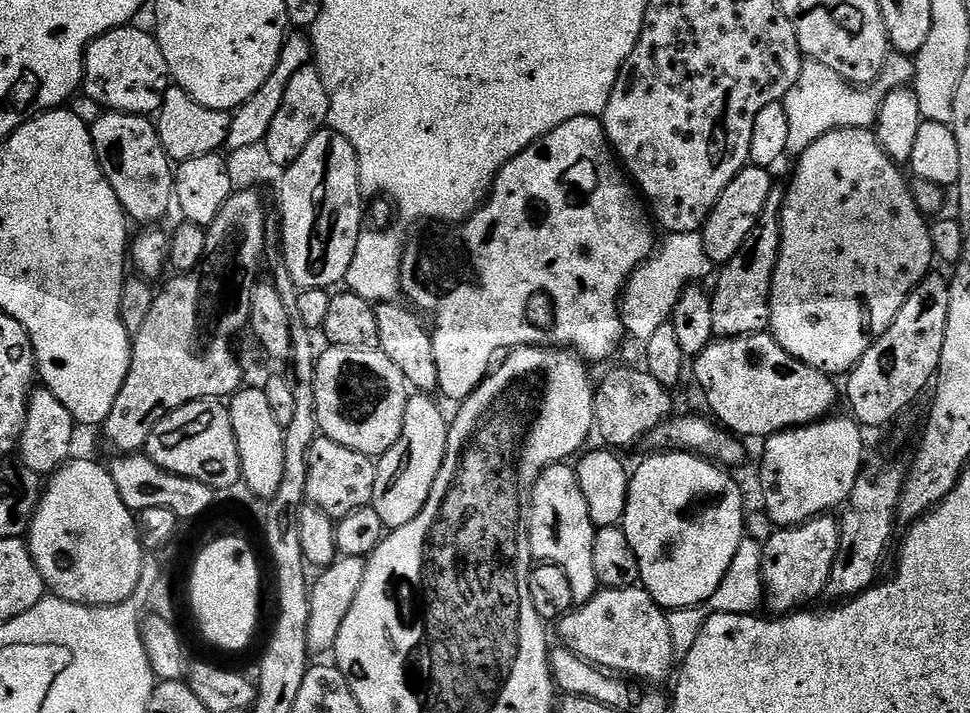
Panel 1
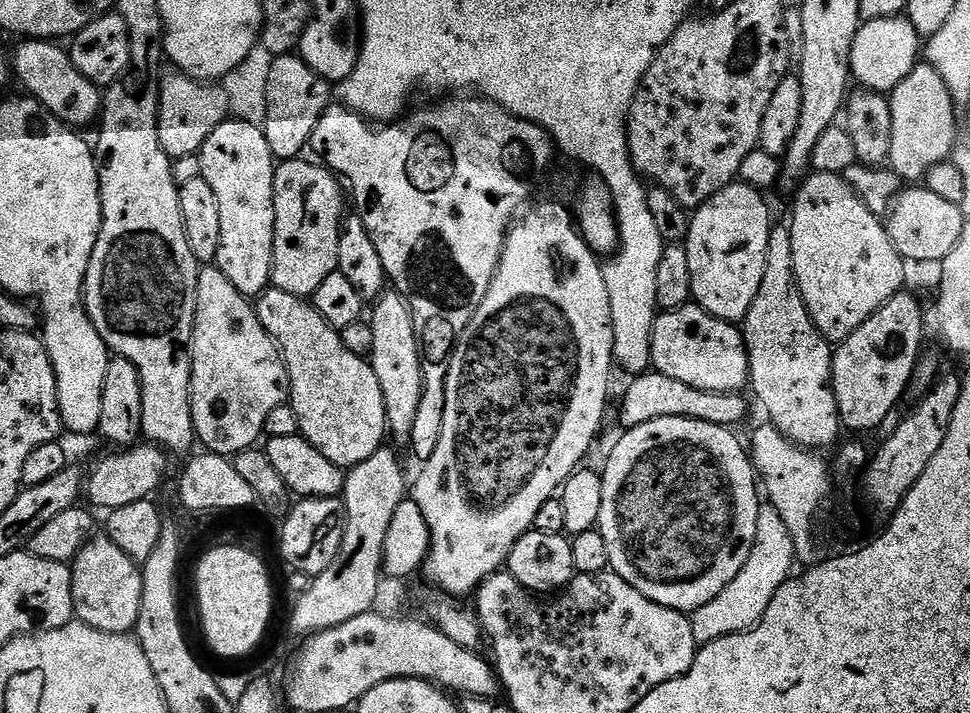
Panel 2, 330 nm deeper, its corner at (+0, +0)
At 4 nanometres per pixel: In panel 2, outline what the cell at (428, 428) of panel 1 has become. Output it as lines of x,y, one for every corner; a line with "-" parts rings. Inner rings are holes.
395,290
385,291
379,300
370,308
370,323
374,330
374,350
370,357
370,363
374,374
378,374
378,386
382,386
382,394
386,402
386,418
388,419
388,432
397,440
397,445
407,445
412,438
414,430
414,418
418,418
418,404
422,402
424,393
424,369
420,358
420,348
416,344
414,334
414,322
410,314
410,306
407,300

